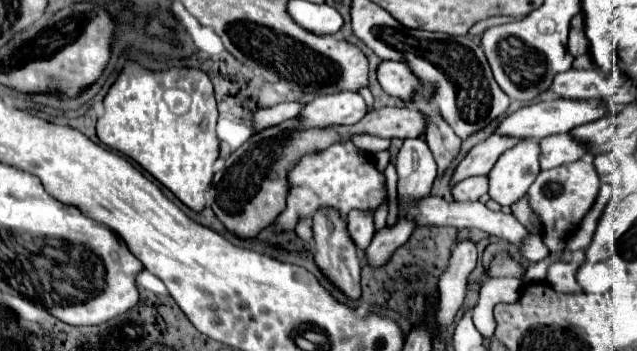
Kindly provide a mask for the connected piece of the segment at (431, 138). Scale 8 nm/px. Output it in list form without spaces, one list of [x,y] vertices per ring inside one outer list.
[[[415,97],[413,105],[419,111],[423,111],[429,119],[429,125],[425,131],[425,141],[437,161],[437,175],[443,175],[447,171],[447,167],[451,165],[451,161],[459,155],[461,139],[451,131],[451,127],[447,127],[447,123],[439,115],[439,111],[433,105],[429,105],[429,101]]]

